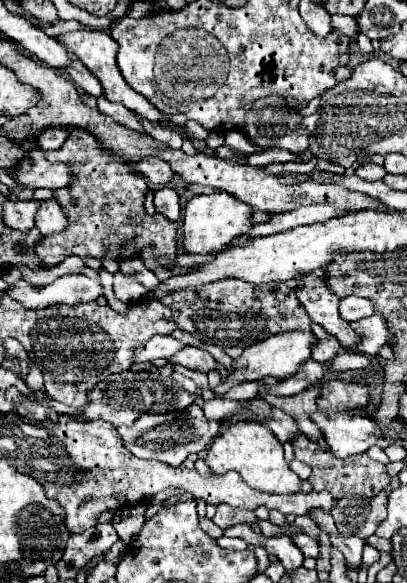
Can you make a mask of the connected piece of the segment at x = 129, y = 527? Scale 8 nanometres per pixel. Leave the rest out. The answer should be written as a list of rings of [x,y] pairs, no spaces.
[[[138,503],[136,507],[132,507],[132,509],[128,511],[128,515],[126,515],[124,519],[114,521],[112,525],[114,525],[116,533],[120,535],[120,539],[122,539],[124,543],[130,543],[130,541],[134,541],[134,537],[140,533],[140,529],[142,529],[142,525],[144,525],[144,519],[146,519],[146,505],[144,505],[144,503]]]

